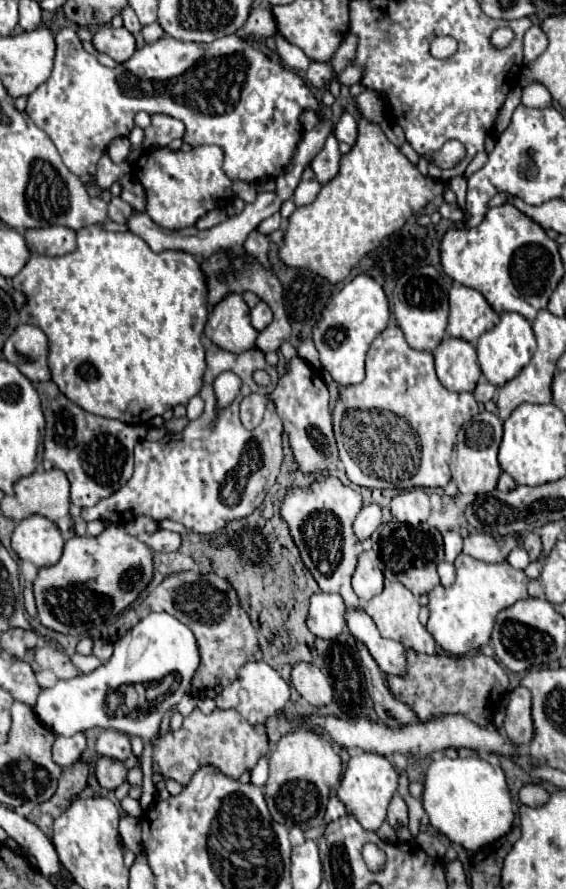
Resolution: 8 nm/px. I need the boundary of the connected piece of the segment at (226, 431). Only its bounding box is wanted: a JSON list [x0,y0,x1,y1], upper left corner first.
[83,345,283,533]

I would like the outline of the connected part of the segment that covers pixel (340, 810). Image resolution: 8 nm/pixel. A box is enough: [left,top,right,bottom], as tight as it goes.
[325,795,345,823]

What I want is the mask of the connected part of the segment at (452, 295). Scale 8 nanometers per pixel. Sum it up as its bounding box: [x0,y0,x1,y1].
[447,283,499,343]

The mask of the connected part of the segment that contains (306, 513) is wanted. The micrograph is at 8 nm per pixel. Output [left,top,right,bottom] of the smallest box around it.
[279,473,365,609]

